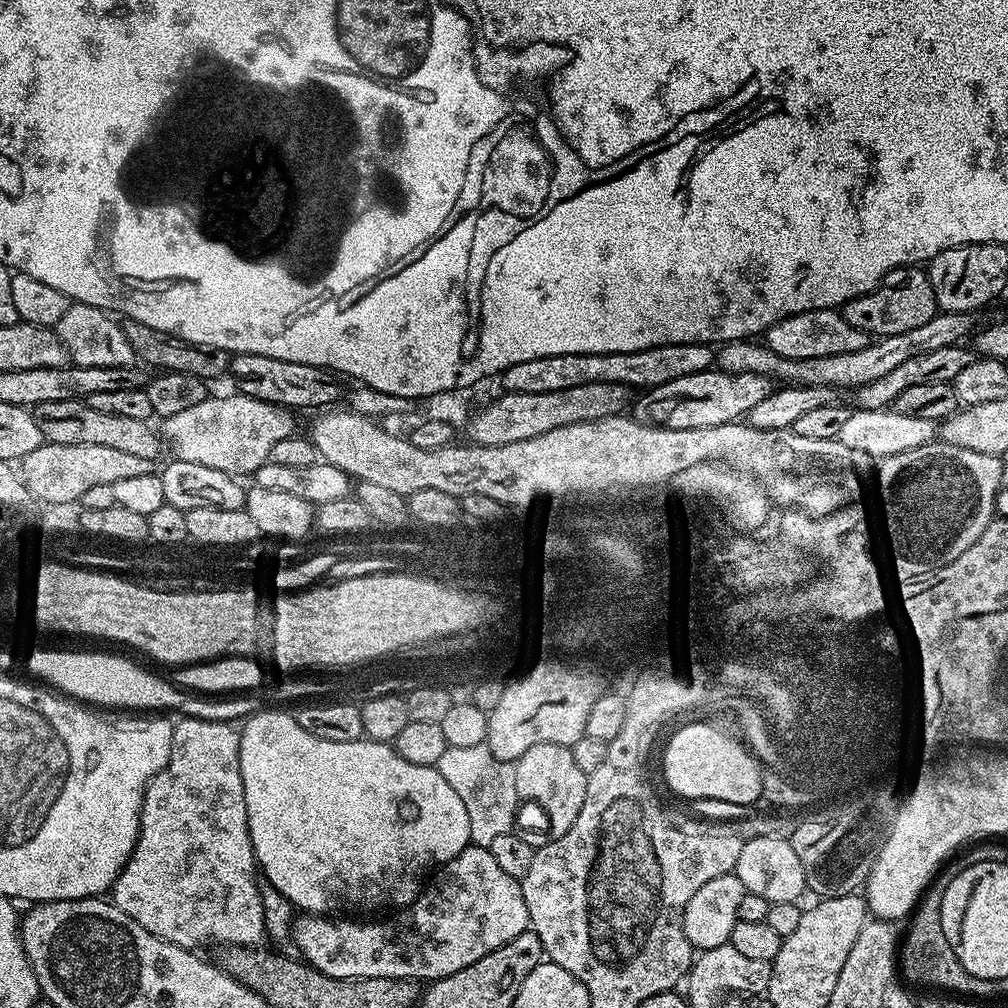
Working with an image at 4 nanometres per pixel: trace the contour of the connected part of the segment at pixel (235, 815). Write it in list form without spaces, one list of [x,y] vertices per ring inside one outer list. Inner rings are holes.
[[[181,719],[172,730],[172,749],[170,758],[163,770],[150,781],[148,789],[144,791],[144,801],[140,811],[140,837],[136,840],[134,850],[126,862],[126,866],[112,883],[110,900],[122,910],[122,914],[130,914],[142,930],[150,930],[158,938],[171,944],[177,944],[189,950],[199,949],[199,944],[208,944],[213,940],[219,946],[239,946],[251,948],[265,943],[264,934],[264,907],[260,897],[258,883],[258,865],[256,855],[252,849],[252,839],[248,829],[248,815],[246,814],[246,794],[242,786],[240,773],[240,733],[231,723],[214,720]]]

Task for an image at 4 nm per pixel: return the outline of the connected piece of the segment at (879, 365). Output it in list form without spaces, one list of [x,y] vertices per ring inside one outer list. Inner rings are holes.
[[[937,311],[936,316],[930,318],[930,322],[925,322],[923,326],[918,326],[918,330],[905,330],[902,334],[881,336],[873,339],[866,346],[862,346],[862,350],[850,350],[850,354],[830,354],[826,358],[806,358],[805,360],[782,358],[763,343],[753,342],[751,339],[729,340],[715,353],[714,360],[719,371],[722,372],[758,374],[776,382],[783,382],[788,386],[801,388],[822,386],[837,390],[851,390],[866,382],[874,382],[885,374],[890,374],[890,370],[895,370],[901,362],[918,358],[918,354],[928,354],[943,346],[960,344],[963,336],[977,327],[976,318],[971,312]]]

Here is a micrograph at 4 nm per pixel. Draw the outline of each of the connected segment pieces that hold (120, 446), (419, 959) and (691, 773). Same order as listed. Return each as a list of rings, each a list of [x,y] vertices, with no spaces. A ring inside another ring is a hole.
[[[83,400],[66,402],[46,402],[35,409],[38,430],[42,430],[45,441],[50,444],[77,444],[78,446],[107,446],[113,450],[123,450],[137,458],[159,461],[162,436],[151,427],[149,421],[125,418],[119,414],[102,414]]]
[[[487,847],[462,849],[435,876],[436,881],[429,883],[415,902],[397,911],[393,915],[396,917],[385,924],[359,924],[356,920],[329,918],[324,914],[297,915],[292,938],[295,947],[300,947],[299,955],[330,978],[406,978],[431,982],[466,970],[478,958],[486,958],[498,946],[506,946],[518,934],[529,931],[520,881],[498,866]]]
[[[705,723],[688,724],[669,738],[664,748],[664,780],[669,790],[685,800],[721,799],[752,806],[761,799],[756,757],[739,739],[727,736],[715,723]]]

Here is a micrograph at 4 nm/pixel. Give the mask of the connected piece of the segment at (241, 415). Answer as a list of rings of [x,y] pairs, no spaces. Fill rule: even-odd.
[[[209,395],[198,406],[189,406],[179,414],[163,421],[162,436],[173,448],[175,459],[198,462],[201,466],[211,466],[237,478],[251,477],[258,466],[268,463],[270,449],[274,442],[293,435],[297,431],[292,421],[293,413],[276,404],[267,404],[249,396]]]

